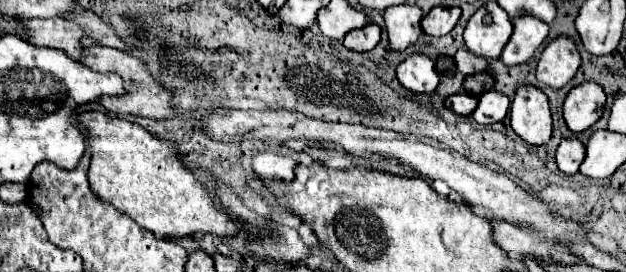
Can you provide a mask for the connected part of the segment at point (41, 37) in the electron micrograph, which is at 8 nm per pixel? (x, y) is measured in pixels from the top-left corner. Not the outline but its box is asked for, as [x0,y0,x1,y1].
[24,18,84,60]

